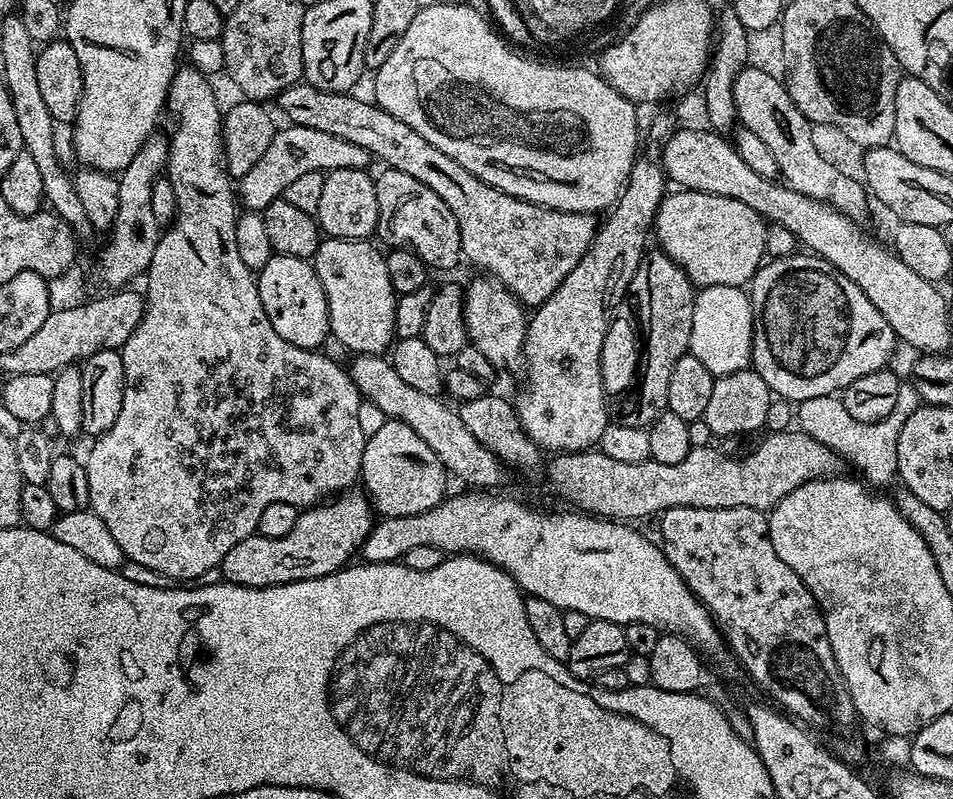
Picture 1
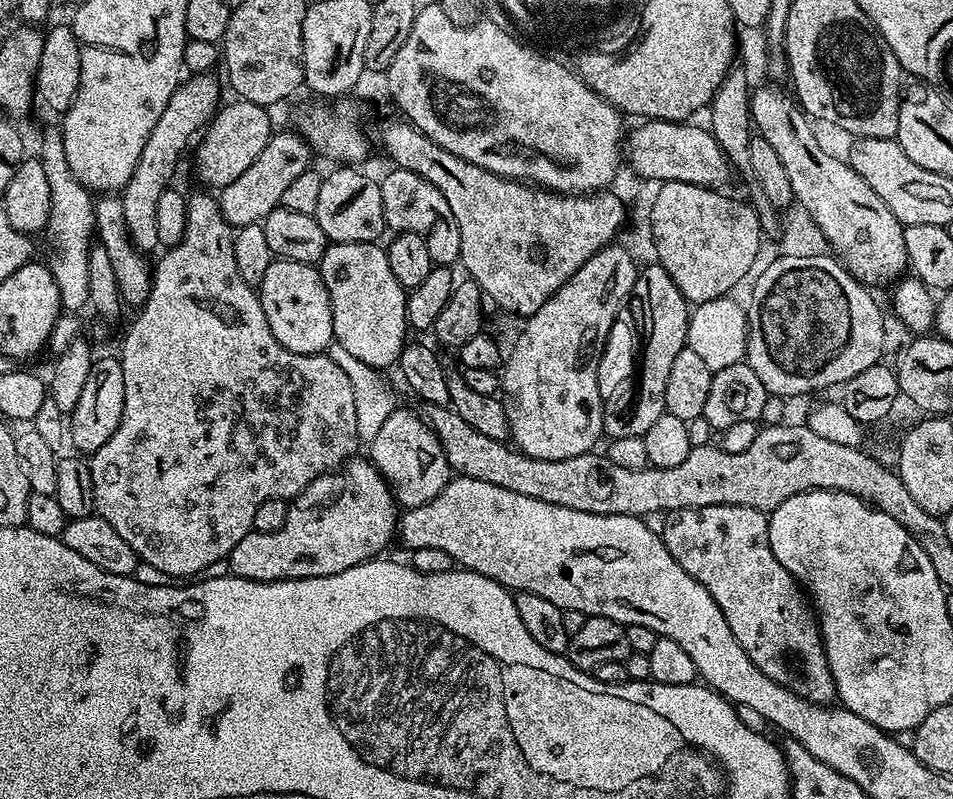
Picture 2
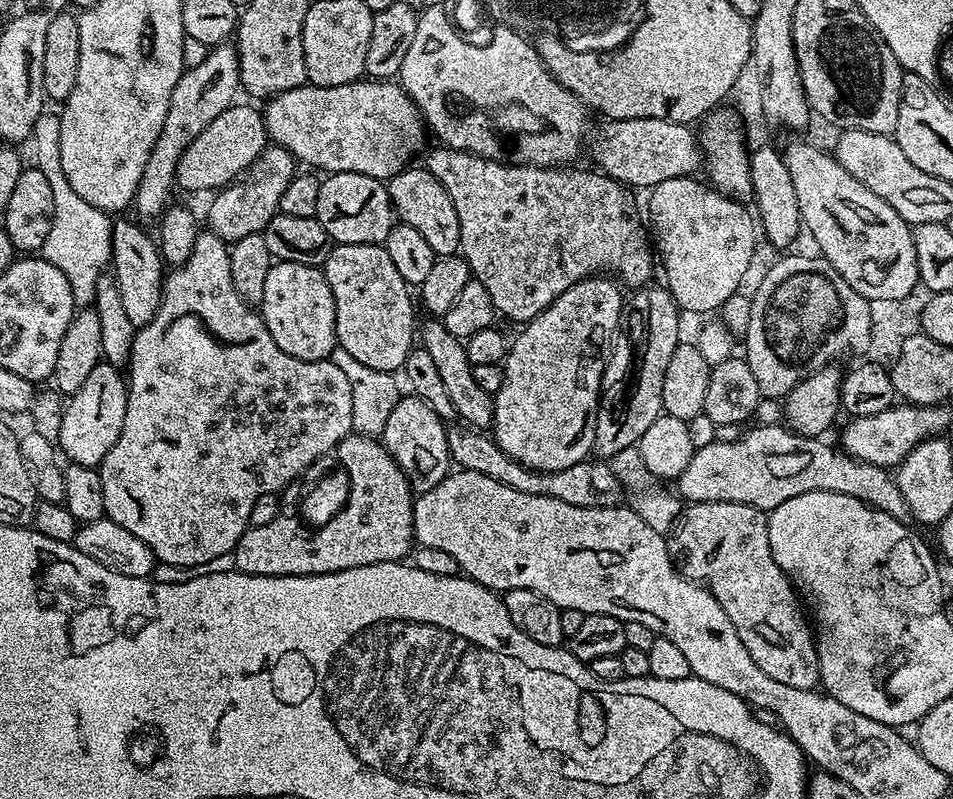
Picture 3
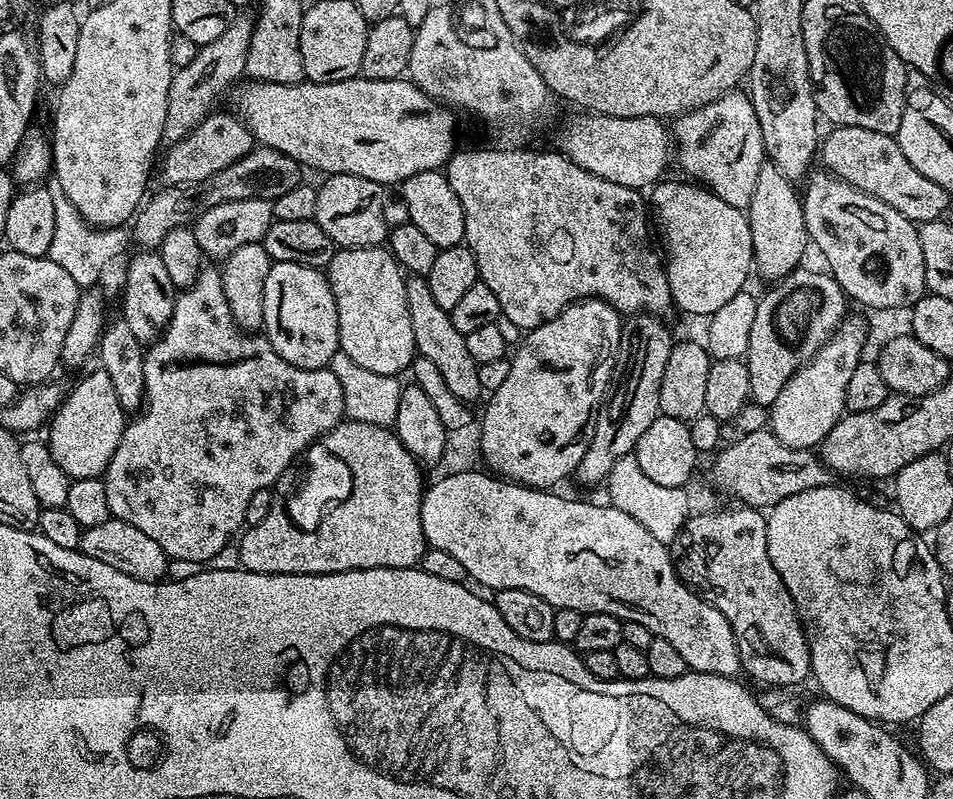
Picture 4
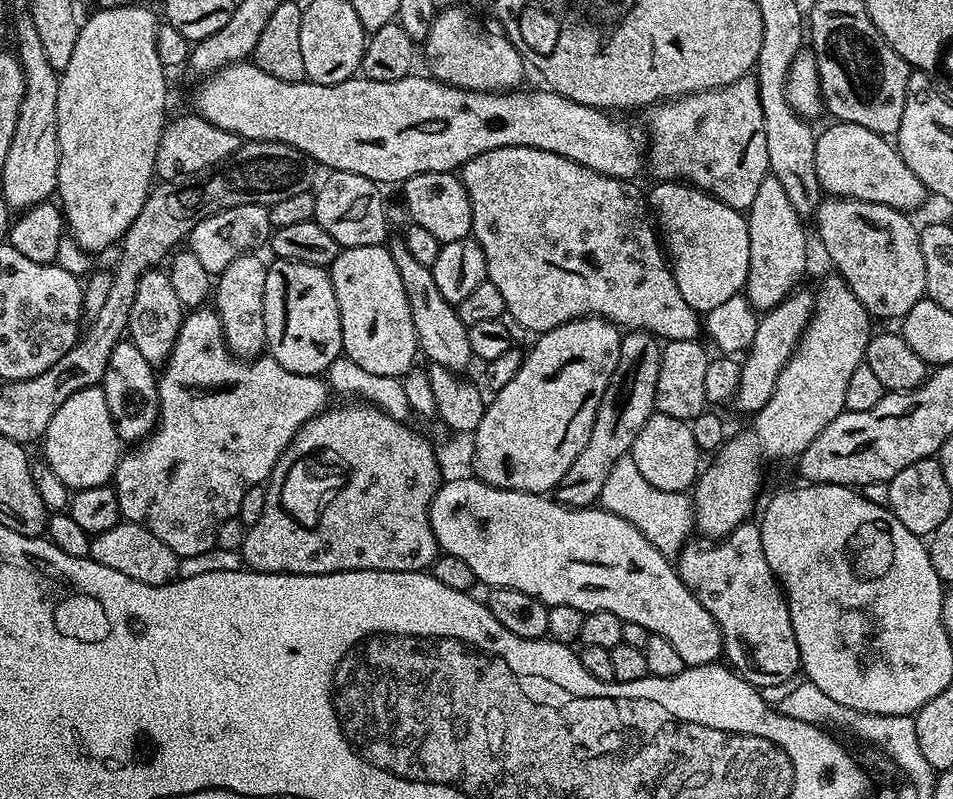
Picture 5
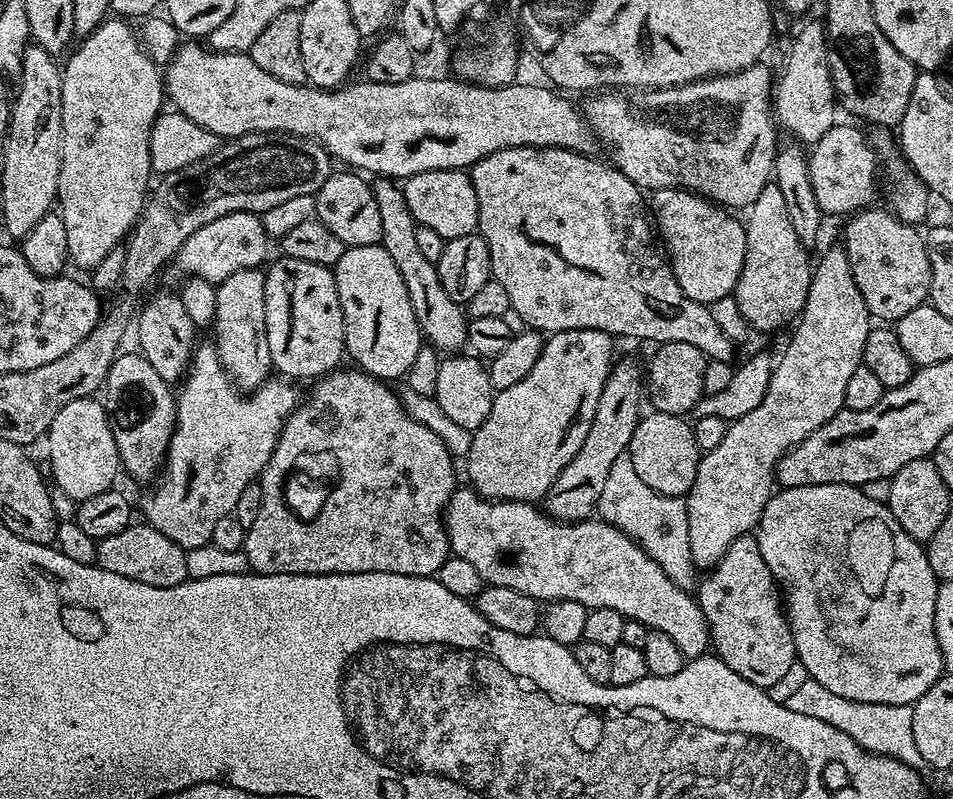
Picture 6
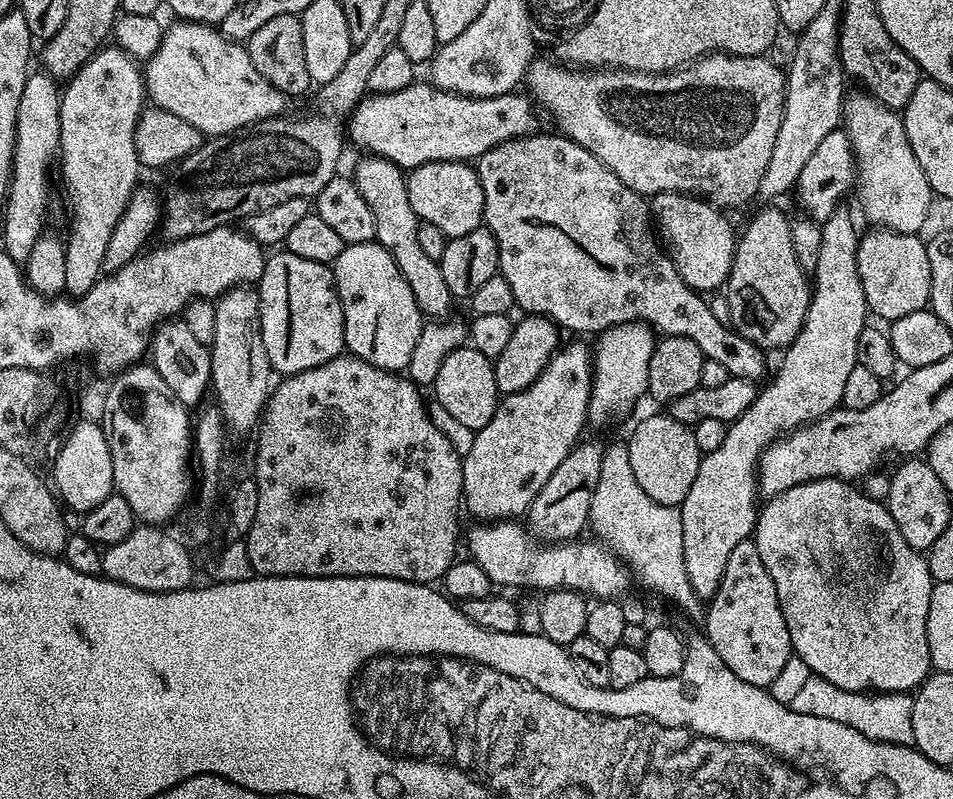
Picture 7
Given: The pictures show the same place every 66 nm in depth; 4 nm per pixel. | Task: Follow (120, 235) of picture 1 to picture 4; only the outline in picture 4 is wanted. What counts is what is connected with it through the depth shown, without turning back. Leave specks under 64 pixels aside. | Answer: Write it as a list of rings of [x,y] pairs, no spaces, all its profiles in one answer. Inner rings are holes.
[[[244,14],[237,15],[230,26],[226,26],[226,30],[218,38],[214,38],[214,42],[209,44],[201,44],[197,47],[193,60],[187,66],[175,69],[172,73],[172,81],[170,82],[170,90],[166,98],[166,126],[162,126],[162,141],[165,145],[176,144],[186,134],[190,134],[198,125],[202,123],[207,116],[211,116],[216,104],[220,100],[220,95],[235,82],[239,76],[245,75],[244,67],[246,66],[246,54],[250,50],[250,38],[252,37],[253,17]]]

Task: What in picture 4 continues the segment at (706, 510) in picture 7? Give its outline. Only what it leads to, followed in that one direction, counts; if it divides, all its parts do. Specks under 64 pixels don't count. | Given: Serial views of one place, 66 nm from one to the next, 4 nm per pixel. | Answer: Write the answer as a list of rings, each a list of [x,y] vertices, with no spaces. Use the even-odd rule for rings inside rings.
[[[849,314],[844,317],[834,335],[818,350],[809,364],[803,364],[782,386],[782,394],[774,398],[768,416],[770,431],[791,448],[815,449],[834,430],[840,417],[845,415],[846,385],[854,370],[862,363],[863,344],[866,342],[867,322],[863,315]]]

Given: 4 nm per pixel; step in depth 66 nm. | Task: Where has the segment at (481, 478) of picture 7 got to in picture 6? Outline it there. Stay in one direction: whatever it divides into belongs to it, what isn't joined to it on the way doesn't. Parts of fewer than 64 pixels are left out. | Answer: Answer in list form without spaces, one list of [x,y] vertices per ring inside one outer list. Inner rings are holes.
[[[602,330],[553,332],[545,339],[542,354],[538,354],[538,362],[534,362],[530,374],[522,382],[514,382],[514,386],[506,386],[506,390],[493,395],[490,414],[472,433],[472,445],[466,457],[467,483],[477,494],[488,500],[543,501],[558,474],[566,470],[566,462],[582,450],[582,442],[590,434],[590,422],[594,422],[598,402],[606,394],[604,383],[609,383],[612,374],[612,344],[613,336]]]

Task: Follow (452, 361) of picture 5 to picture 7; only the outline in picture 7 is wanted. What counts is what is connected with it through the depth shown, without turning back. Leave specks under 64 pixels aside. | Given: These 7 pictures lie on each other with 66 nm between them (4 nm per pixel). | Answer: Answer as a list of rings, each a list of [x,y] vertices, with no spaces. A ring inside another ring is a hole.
[[[371,154],[363,157],[356,164],[354,179],[358,190],[362,190],[362,198],[374,210],[376,223],[375,243],[381,244],[388,251],[390,258],[402,270],[402,278],[406,278],[406,286],[414,293],[414,302],[418,302],[418,310],[424,318],[444,318],[454,304],[450,294],[450,286],[442,278],[439,260],[430,258],[418,243],[418,226],[422,222],[414,214],[414,206],[410,206],[410,194],[405,173],[394,162],[383,160],[380,156]]]

